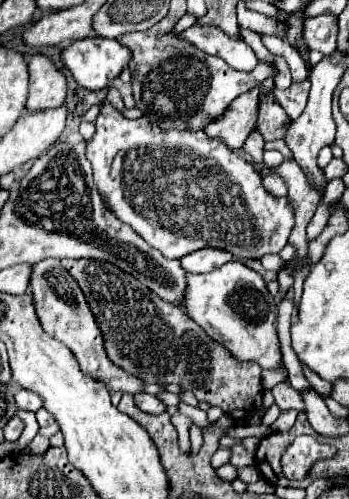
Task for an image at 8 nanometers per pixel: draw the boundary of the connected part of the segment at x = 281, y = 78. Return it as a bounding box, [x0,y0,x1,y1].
[274,55,292,90]

